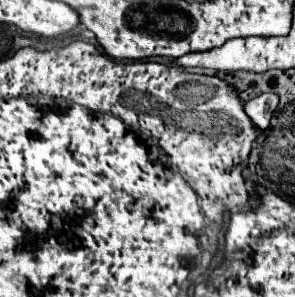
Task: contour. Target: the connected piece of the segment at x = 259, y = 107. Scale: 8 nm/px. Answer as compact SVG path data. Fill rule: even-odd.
M263 93L263 95L247 101L245 111L259 129L267 129L269 121L271 121L271 115L277 109L277 105L279 105L279 95Z

